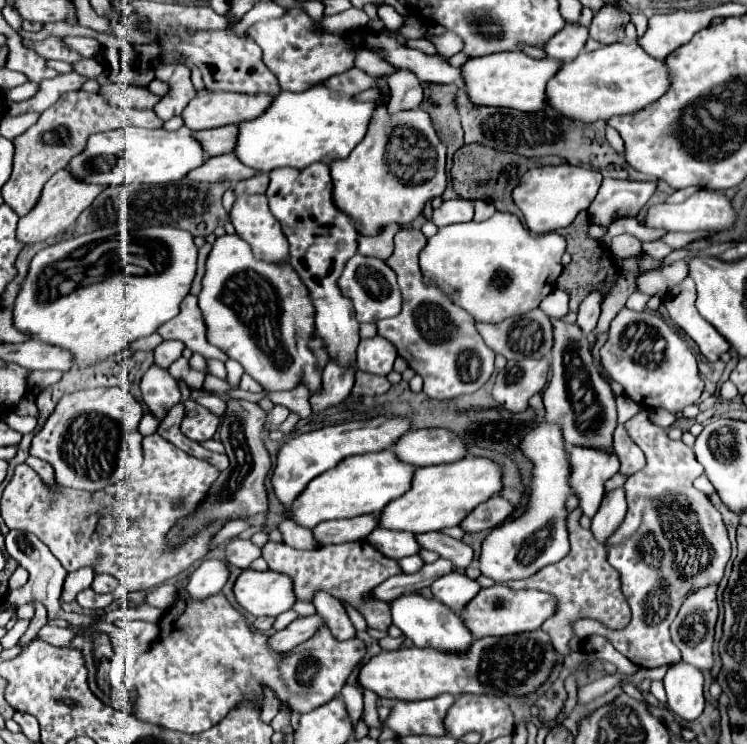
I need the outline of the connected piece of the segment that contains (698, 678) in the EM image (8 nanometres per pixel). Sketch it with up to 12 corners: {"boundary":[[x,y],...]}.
{"boundary":[[688,663],[664,677],[668,707],[694,721],[704,709],[704,677]]}

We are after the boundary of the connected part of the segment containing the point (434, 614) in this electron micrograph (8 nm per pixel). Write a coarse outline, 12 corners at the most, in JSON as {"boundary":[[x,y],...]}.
{"boundary":[[392,601],[392,621],[414,647],[466,655],[474,637],[444,603]]}

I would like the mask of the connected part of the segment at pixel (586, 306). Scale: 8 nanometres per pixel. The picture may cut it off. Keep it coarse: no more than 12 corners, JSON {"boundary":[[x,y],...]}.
{"boundary":[[590,293],[580,303],[576,325],[584,333],[596,327],[600,293]]}

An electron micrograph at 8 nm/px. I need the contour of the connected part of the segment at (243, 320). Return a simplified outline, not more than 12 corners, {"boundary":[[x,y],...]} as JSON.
{"boundary":[[214,241],[208,341],[264,391],[298,387],[314,307],[290,263]]}

